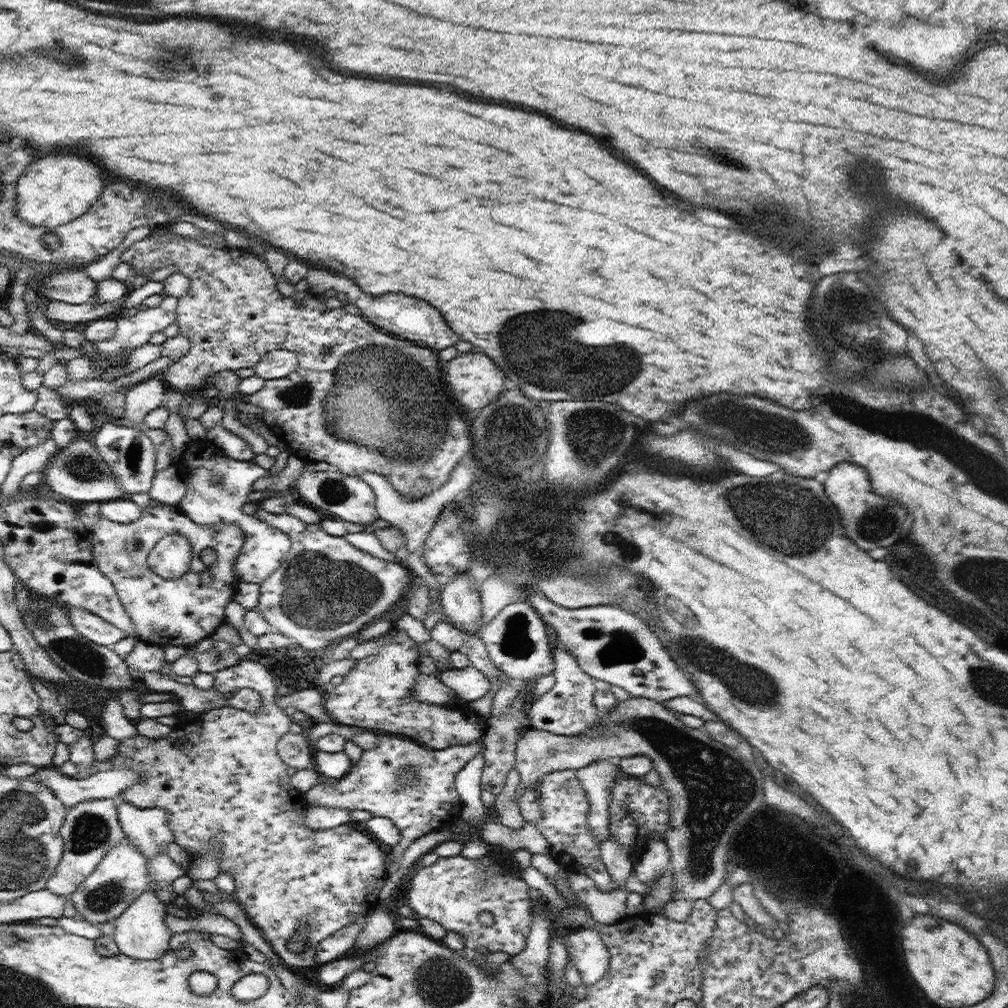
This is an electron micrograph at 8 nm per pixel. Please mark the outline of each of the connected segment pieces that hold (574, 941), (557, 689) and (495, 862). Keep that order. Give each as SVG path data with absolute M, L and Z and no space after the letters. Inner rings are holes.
M593 928L573 930L567 936L567 952L571 956L573 968L581 974L581 982L585 986L597 984L609 970L609 952L599 934Z
M557 646L551 652L553 652L555 682L551 684L549 692L541 694L535 702L531 702L531 708L527 710L529 728L545 730L559 736L579 736L599 720L593 706L593 694L595 694L593 678L579 668L575 656L565 646Z
M497 848L497 852L489 850L481 858L463 858L463 856L451 856L451 858L437 858L435 864L423 866L411 880L409 888L409 908L415 912L417 918L427 918L439 922L445 932L453 932L465 938L465 948L477 950L485 946L489 954L493 952L507 952L511 956L519 954L527 946L527 936L533 924L533 902L529 898L529 886L519 878L519 868L509 862L509 854L505 856L503 850ZM479 866L487 866L487 876L479 876ZM489 912L493 916L493 926L483 926L479 922L479 914Z

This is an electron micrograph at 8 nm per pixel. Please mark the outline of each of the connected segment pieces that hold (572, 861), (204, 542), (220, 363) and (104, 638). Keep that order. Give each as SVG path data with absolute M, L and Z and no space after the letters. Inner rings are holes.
M577 770L551 772L551 774L545 774L535 784L535 792L539 798L539 806L541 806L541 816L535 828L545 836L549 844L549 856L553 856L553 860L557 860L567 874L571 872L585 874L595 882L597 890L613 892L615 884L611 876L607 874L605 864L601 862L599 844L587 826L587 810L589 810L589 802L585 796L587 792L581 788L581 782L575 772Z
M155 506L143 510L143 518L133 524L113 522L107 516L101 516L93 530L95 556L99 560L101 572L115 584L123 606L131 614L139 640L153 646L191 646L203 638L211 638L215 630L225 622L225 608L233 600L239 580L235 578L233 566L245 544L245 536L239 526L199 526L191 518L183 516L175 506ZM167 534L183 534L193 544L191 566L185 576L177 580L163 580L149 564L149 556L155 546ZM201 550L215 550L215 564L205 566L199 560ZM201 574L213 574L211 584L201 584Z
M153 230L149 238L133 244L123 254L123 262L135 266L137 274L151 274L167 264L175 264L179 274L189 278L189 290L179 298L175 324L179 326L179 336L189 336L191 348L161 374L169 390L179 390L185 396L197 390L203 392L207 378L213 378L213 374L221 370L237 372L241 368L253 368L267 352L283 348L297 354L297 368L285 378L265 380L259 392L249 394L249 404L263 410L263 424L285 444L291 456L309 464L327 464L345 476L357 476L361 472L383 474L391 482L391 488L409 502L417 502L413 498L413 484L417 478L429 480L429 486L423 490L425 496L449 480L459 458L471 450L471 438L465 426L467 420L461 418L443 384L437 352L433 354L429 348L395 338L365 318L347 314L343 306L331 310L311 292L295 292L289 298L281 296L275 290L277 278L269 274L265 262L251 252L243 252L241 248L213 250L187 242L181 236L159 244L157 240L161 234L161 230Z
M71 606L71 620L77 628L77 632L81 632L85 638L101 644L101 646L107 646L111 648L113 644L121 642L123 638L129 638L125 630L121 630L119 626L111 624L109 620L105 620L103 616L91 612L91 610L85 610L85 608L77 608L77 606Z

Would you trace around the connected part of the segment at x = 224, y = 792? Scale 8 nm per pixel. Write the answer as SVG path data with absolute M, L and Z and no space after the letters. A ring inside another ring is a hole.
M241 660L239 664L215 672L213 688L221 692L227 700L243 688L255 690L263 706L249 714L233 706L213 708L199 714L191 722L175 724L175 730L165 738L137 736L131 740L121 740L121 754L107 762L97 760L95 772L107 770L137 770L141 782L121 794L121 800L131 802L143 810L165 808L169 812L169 828L173 832L173 842L179 844L193 858L203 858L211 854L211 844L221 844L221 864L219 874L231 874L235 880L233 900L245 912L245 916L257 926L261 938L269 942L277 960L283 960L289 968L309 968L315 966L317 944L333 936L341 928L349 926L363 912L377 908L377 896L389 878L383 868L383 850L371 834L361 834L349 824L337 828L311 830L305 826L307 802L299 794L291 778L287 776L287 764L277 754L277 694L269 672L257 660ZM297 928L305 930L307 946L303 952L295 954L287 950L287 942Z

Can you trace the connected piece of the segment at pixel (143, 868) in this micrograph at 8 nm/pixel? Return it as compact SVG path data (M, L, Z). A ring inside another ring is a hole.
M125 838L119 846L105 854L105 860L99 868L77 888L71 896L75 908L79 910L79 918L85 918L93 926L101 922L115 922L123 918L123 914L145 894L151 890L151 860L139 846L135 846L129 838Z

